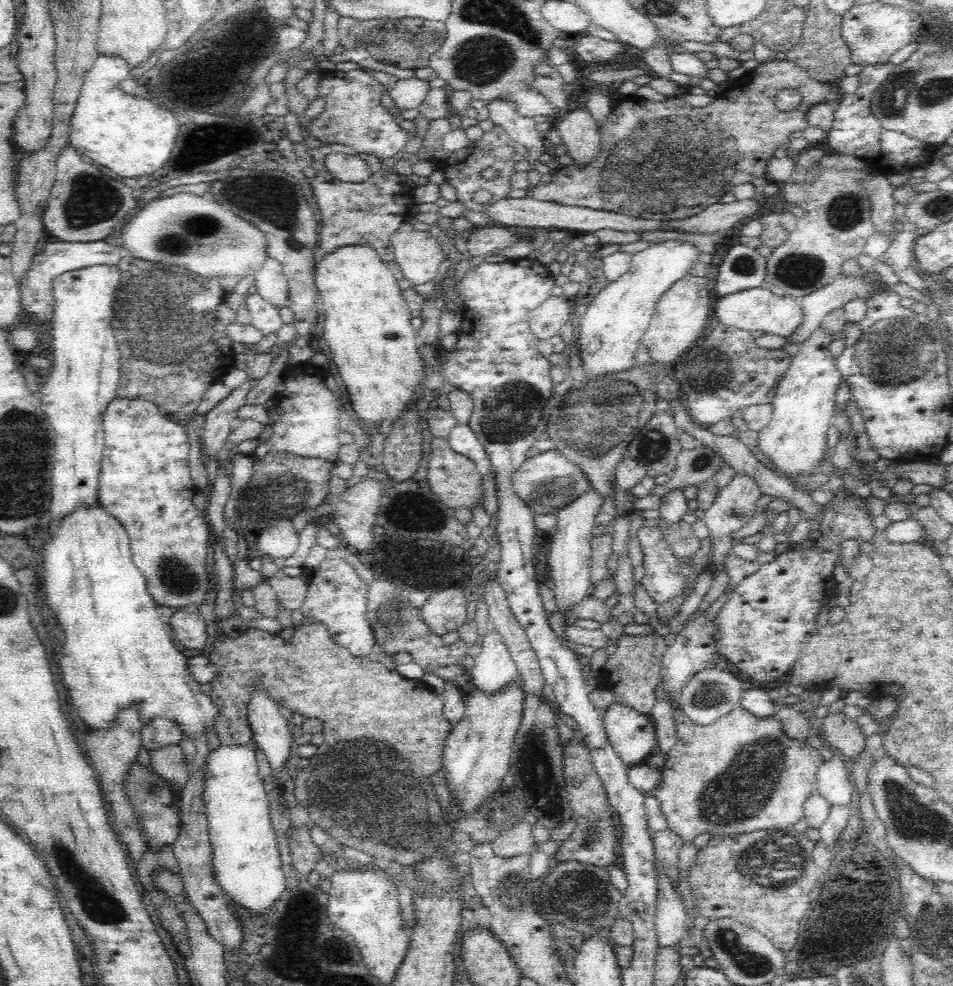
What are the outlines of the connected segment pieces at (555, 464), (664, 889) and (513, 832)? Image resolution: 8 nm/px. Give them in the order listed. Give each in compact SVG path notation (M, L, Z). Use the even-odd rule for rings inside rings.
M549 450L536 457L526 459L524 464L513 472L511 483L514 494L530 506L530 496L538 484L546 478L560 476L580 476L582 470L556 450Z
M659 878L658 912L656 912L655 929L659 948L677 946L688 932L686 912L682 899L676 888L670 886L667 878Z
M525 820L513 822L510 830L500 832L499 838L491 844L493 853L502 858L516 858L522 854L530 855L535 846L532 836L532 826Z

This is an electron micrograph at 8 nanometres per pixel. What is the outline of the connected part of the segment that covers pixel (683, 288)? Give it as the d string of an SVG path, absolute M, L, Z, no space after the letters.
M688 274L686 278L678 280L660 300L654 310L648 330L642 336L640 345L648 349L652 362L672 364L685 356L708 333L708 318L712 316L713 291L708 290L708 281L705 277L696 277Z

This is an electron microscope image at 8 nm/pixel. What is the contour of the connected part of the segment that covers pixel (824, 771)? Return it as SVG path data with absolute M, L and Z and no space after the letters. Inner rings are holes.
M837 753L831 761L824 762L818 768L817 793L828 806L843 806L850 809L855 790L852 775L848 773Z

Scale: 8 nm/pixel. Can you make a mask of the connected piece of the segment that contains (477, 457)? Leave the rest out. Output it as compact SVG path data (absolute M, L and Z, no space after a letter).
M456 425L447 439L454 451L467 456L478 465L482 476L491 468L488 451L482 445L482 441L478 439L474 429L470 428L470 425Z

